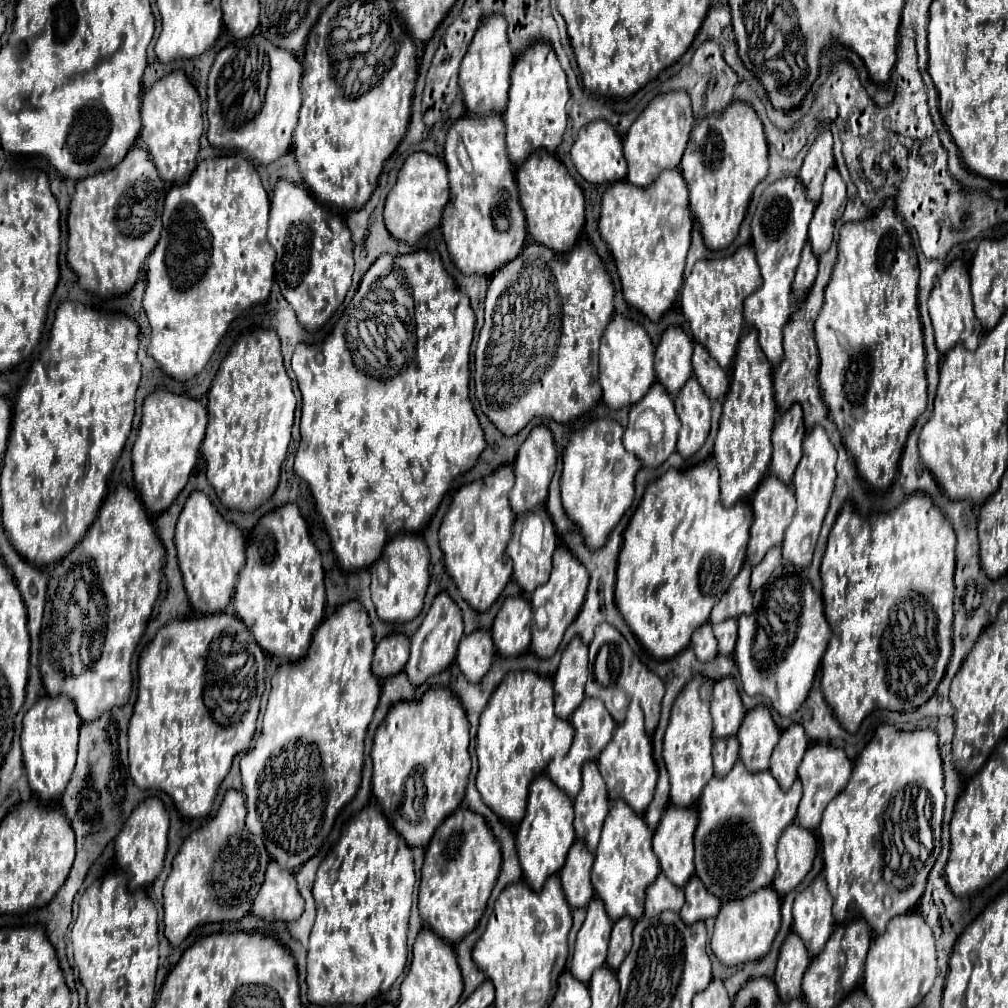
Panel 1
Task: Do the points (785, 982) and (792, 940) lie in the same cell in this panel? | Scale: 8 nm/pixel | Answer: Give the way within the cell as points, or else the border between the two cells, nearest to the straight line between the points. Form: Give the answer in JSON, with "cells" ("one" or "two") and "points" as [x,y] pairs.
{"cells":"one","points":[[797,972],[798,955]]}

